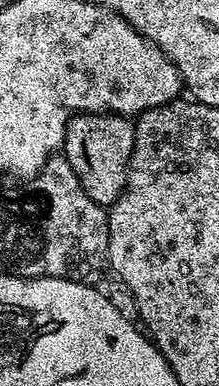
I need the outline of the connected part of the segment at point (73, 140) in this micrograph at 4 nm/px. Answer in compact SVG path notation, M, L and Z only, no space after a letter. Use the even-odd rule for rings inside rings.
M74 115L68 121L66 126L66 141L64 144L64 154L68 165L72 165L72 173L76 173L76 177L80 181L80 185L84 185L84 193L88 193L88 197L92 197L92 201L96 201L104 208L109 208L120 197L120 193L126 184L126 175L130 172L130 158L132 157L132 149L134 148L134 123L125 115Z

